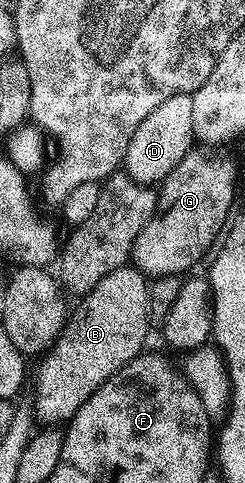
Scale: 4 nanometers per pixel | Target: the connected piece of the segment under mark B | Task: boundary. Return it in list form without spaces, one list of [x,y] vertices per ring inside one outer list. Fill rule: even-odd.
[[[127,264],[124,267],[117,268],[112,273],[105,275],[92,288],[92,290],[78,302],[78,306],[71,311],[71,314],[67,317],[67,322],[62,328],[61,334],[55,340],[53,346],[47,349],[47,352],[41,357],[42,362],[39,364],[36,370],[36,376],[32,378],[32,384],[34,380],[34,404],[32,403],[32,414],[35,421],[40,421],[44,426],[58,426],[62,423],[68,422],[71,417],[74,416],[76,410],[80,408],[88,400],[88,398],[95,392],[99,386],[103,385],[118,369],[122,369],[128,362],[135,359],[135,357],[141,355],[141,352],[145,349],[144,342],[148,334],[148,326],[150,326],[149,308],[147,306],[147,294],[149,292],[149,285],[147,277],[145,277],[137,268],[133,265]]]

